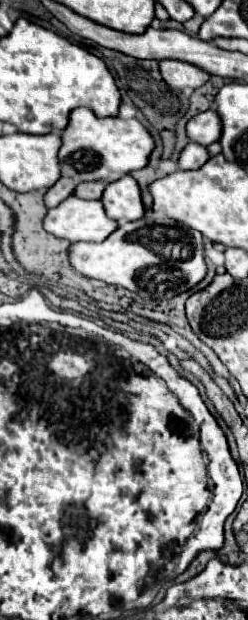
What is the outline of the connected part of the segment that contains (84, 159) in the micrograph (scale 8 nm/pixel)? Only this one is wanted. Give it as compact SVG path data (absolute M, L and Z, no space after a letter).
M78 108L70 114L70 126L62 130L62 174L78 178L78 182L100 180L104 184L116 182L122 176L140 170L148 164L156 142L152 134L138 122L122 118L100 118L90 108Z

